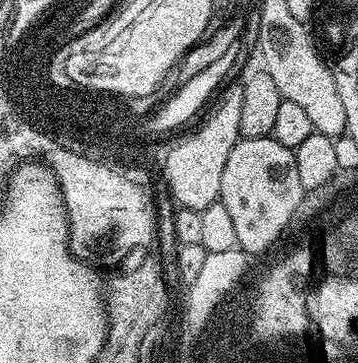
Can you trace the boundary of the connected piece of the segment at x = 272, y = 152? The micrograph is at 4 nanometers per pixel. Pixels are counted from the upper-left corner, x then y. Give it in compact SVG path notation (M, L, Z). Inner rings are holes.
M271 135L237 140L226 158L226 164L222 166L218 201L225 207L227 221L232 225L233 234L236 235L236 243L244 252L264 252L287 228L289 230L295 206L301 195L293 149L282 146L277 140L272 139Z

